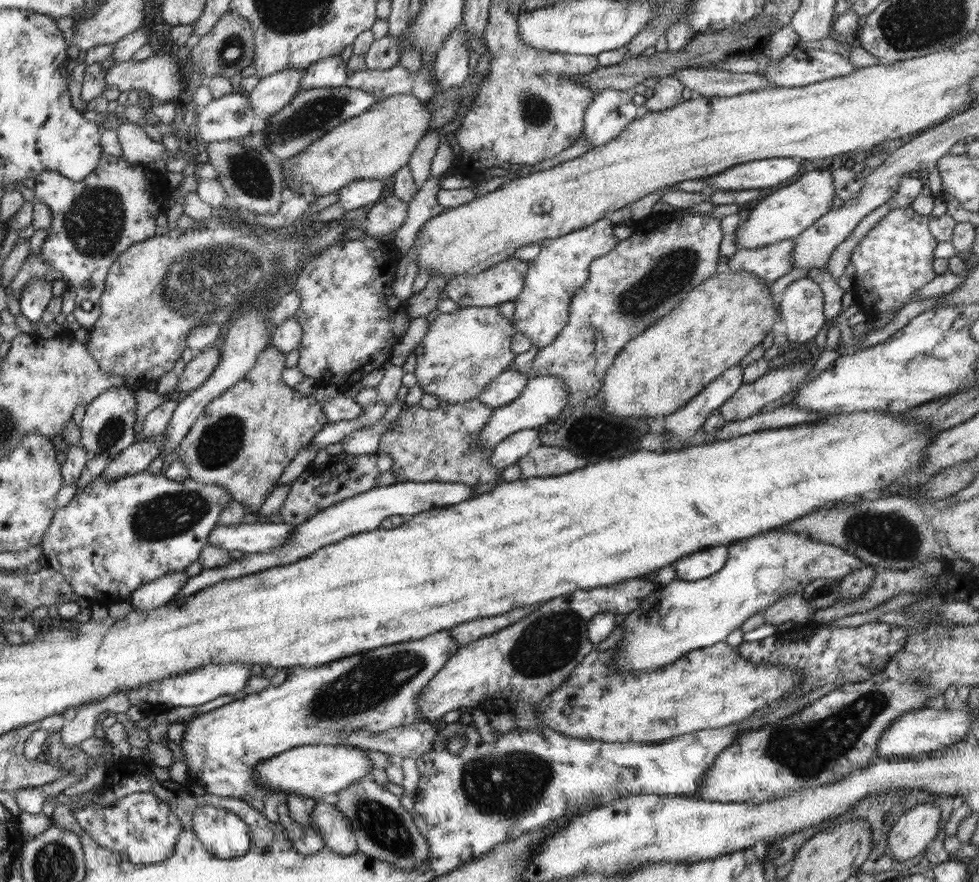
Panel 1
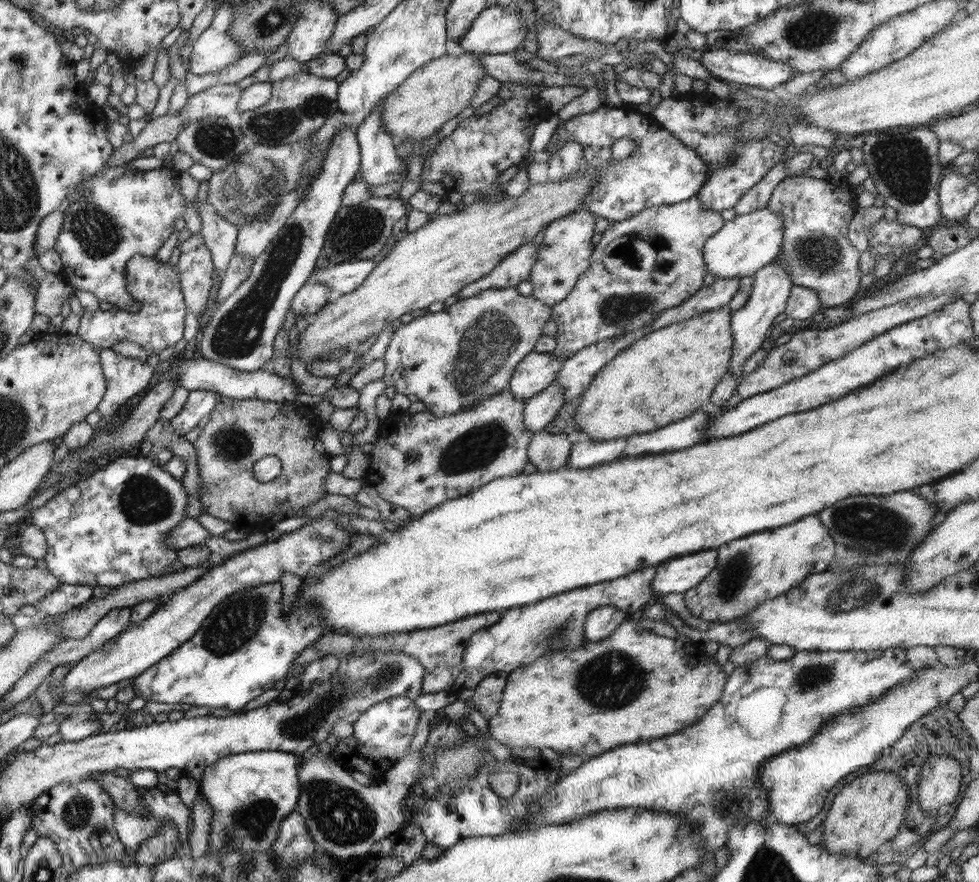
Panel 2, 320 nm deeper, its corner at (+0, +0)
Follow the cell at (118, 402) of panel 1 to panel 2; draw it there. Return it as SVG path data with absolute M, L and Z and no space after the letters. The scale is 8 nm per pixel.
M101 349L100 357L108 390L97 410L102 417L110 420L116 416L120 406L150 384L154 370L148 366L148 361L122 356L112 349Z

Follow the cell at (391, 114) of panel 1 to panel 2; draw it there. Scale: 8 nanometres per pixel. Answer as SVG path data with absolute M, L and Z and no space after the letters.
M474 53L444 55L427 62L385 98L382 104L382 126L399 143L430 138L445 122L455 118L470 105L476 94L477 84L485 74L485 66Z

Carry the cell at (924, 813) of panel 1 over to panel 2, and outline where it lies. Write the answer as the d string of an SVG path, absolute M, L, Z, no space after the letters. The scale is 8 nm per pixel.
M954 757L930 758L918 778L918 802L926 813L942 814L960 794L962 767Z

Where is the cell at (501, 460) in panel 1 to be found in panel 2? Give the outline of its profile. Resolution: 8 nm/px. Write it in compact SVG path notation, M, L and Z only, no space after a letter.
M554 383L526 400L524 418L527 429L532 434L545 429L557 417L564 403L565 389Z

